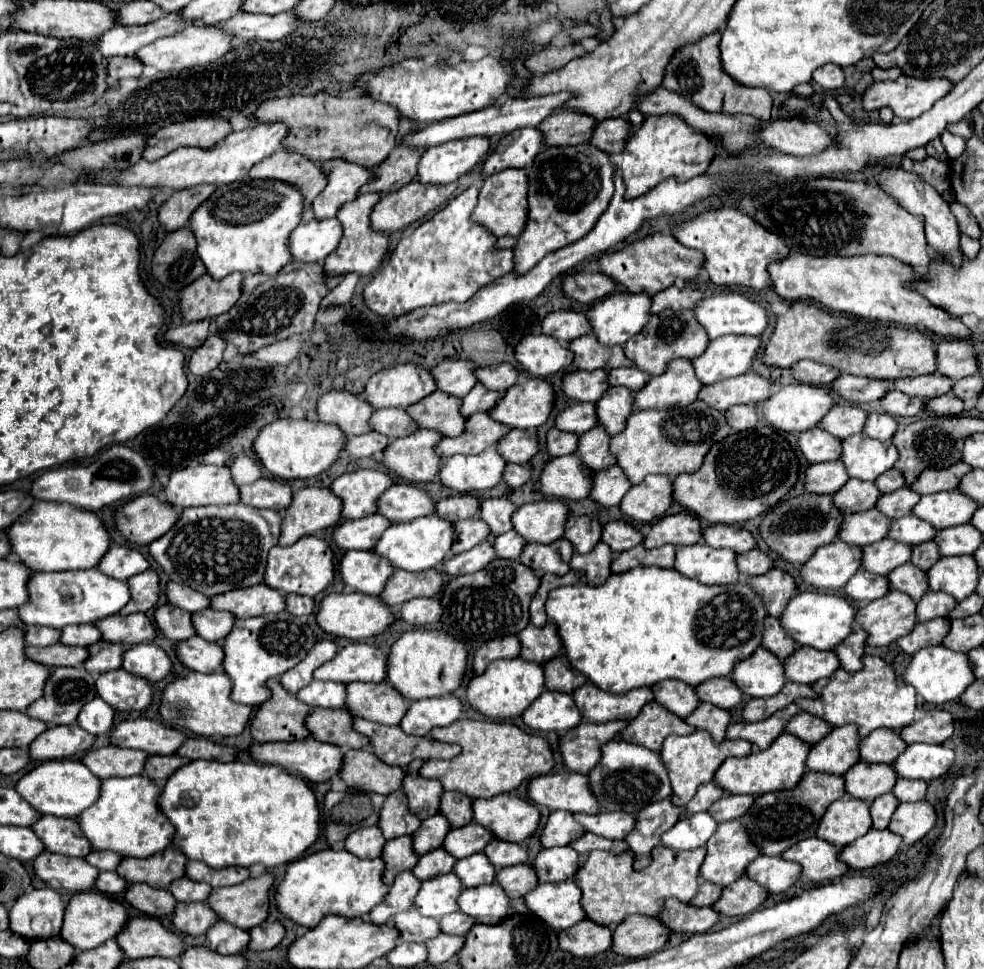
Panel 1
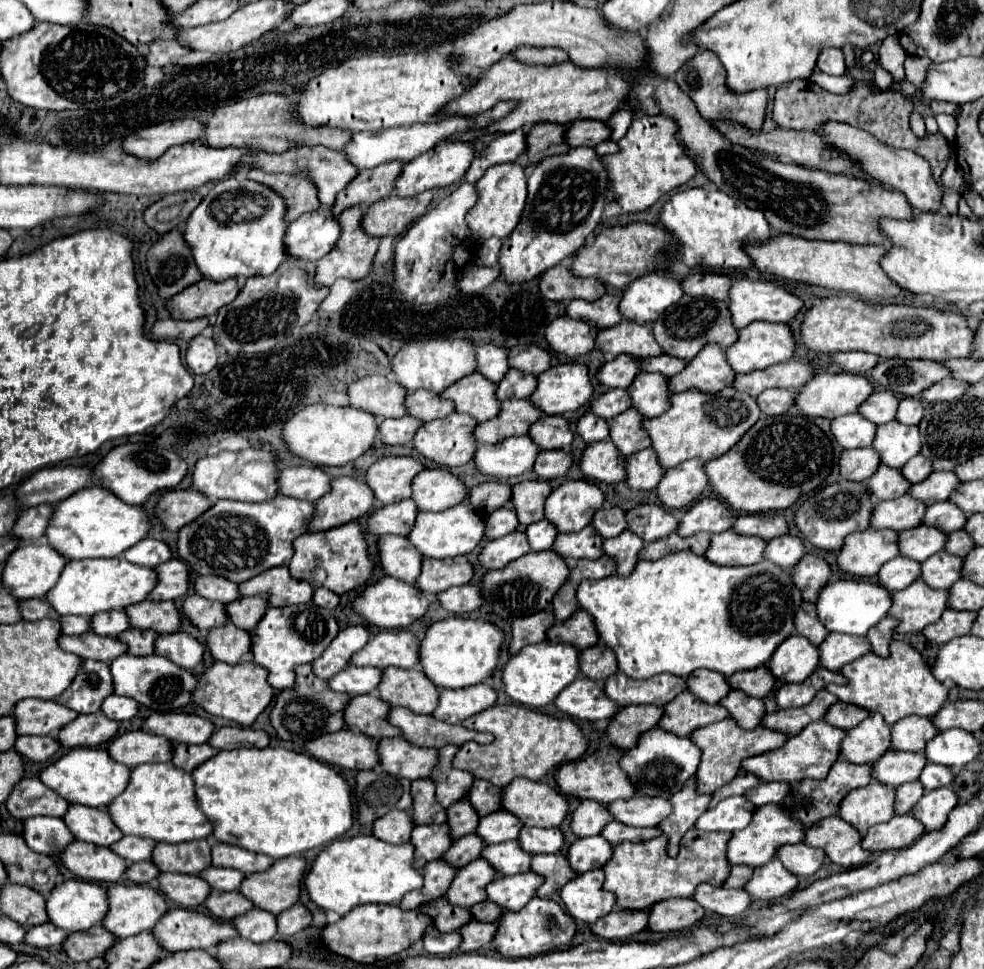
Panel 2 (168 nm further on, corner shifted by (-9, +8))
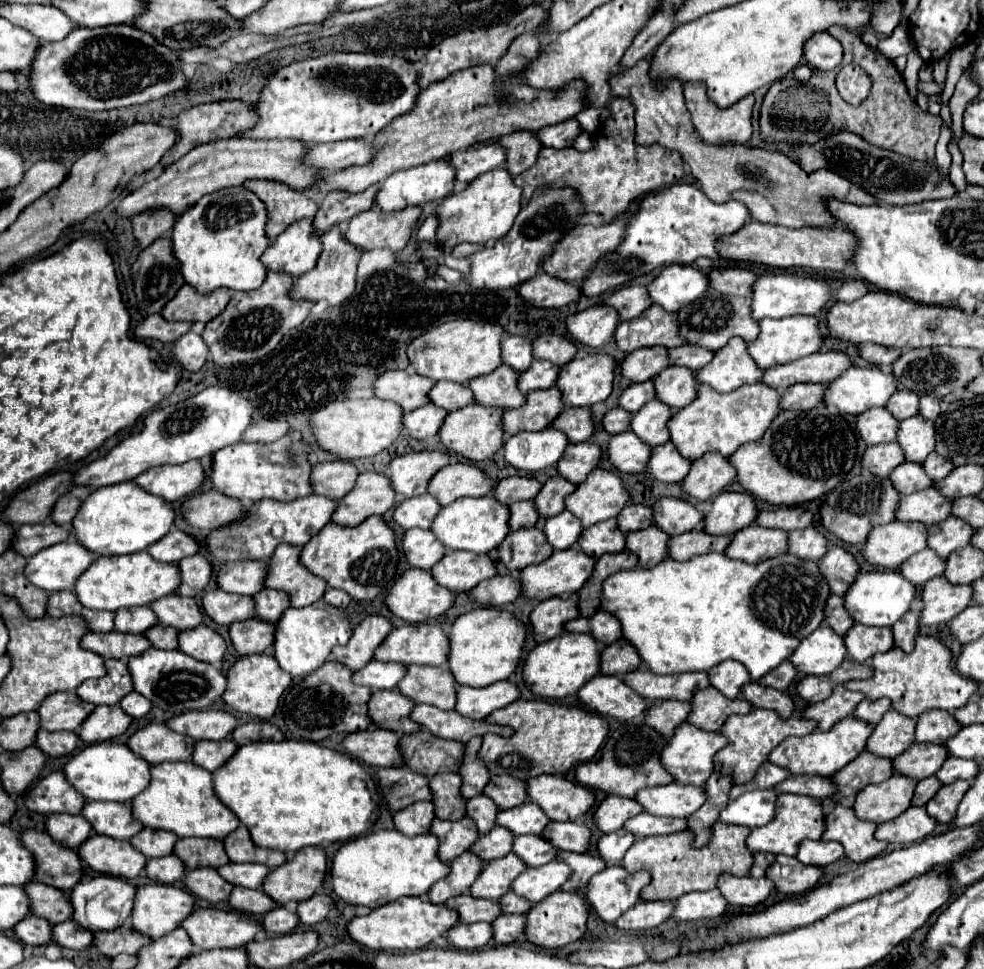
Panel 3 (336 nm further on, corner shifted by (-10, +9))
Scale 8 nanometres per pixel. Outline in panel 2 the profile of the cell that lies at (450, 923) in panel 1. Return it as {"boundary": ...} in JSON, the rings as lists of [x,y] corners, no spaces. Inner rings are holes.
{"boundary":[[[487,900],[485,902],[479,902],[477,906],[473,906],[469,910],[471,910],[473,920],[479,920],[479,922],[495,922],[501,916],[501,908],[499,906],[493,906]]]}

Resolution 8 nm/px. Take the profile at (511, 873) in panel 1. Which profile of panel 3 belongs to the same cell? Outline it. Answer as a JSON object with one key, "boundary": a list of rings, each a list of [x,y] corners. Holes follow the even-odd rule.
{"boundary":[[[558,853],[556,861],[566,861],[574,869],[570,881],[566,881],[566,885],[562,887],[564,891],[584,889],[590,883],[590,877],[606,869],[606,863],[602,859],[588,853]]]}

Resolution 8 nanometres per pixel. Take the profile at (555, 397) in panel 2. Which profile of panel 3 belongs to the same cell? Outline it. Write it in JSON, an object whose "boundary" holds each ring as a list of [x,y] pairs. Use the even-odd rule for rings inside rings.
{"boundary":[[[604,353],[576,357],[562,365],[556,385],[562,389],[564,405],[590,407],[594,403],[606,401],[612,393],[616,367],[618,361]]]}

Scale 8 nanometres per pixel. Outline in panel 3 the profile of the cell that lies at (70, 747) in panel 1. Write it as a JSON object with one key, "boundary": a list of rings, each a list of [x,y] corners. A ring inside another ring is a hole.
{"boundary":[[[98,705],[82,723],[78,735],[84,745],[108,741],[122,735],[128,729],[130,721],[132,717],[126,715],[118,705]]]}

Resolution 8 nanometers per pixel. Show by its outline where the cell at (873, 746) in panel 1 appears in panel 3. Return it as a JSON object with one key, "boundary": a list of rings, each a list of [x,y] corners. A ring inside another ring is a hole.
{"boundary":[[[926,711],[922,717],[918,717],[918,729],[916,729],[916,741],[918,743],[946,743],[950,737],[954,737],[962,725],[954,719],[948,711]]]}

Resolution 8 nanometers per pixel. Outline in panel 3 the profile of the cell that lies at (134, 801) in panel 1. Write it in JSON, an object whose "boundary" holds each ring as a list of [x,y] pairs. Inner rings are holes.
{"boundary":[[[180,761],[180,763],[160,763],[156,767],[152,767],[152,781],[148,785],[148,789],[144,789],[134,801],[132,801],[132,811],[138,817],[138,821],[144,823],[144,827],[150,829],[166,829],[166,831],[174,831],[178,837],[194,837],[198,833],[200,838],[224,839],[238,825],[238,817],[218,799],[218,795],[214,793],[214,785],[212,785],[212,773],[194,765],[192,761]]]}

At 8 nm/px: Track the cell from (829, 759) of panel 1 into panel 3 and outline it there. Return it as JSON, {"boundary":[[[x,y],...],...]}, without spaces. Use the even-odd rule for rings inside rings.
{"boundary":[[[888,711],[886,717],[876,725],[874,733],[868,739],[868,751],[876,753],[880,757],[898,757],[898,753],[904,753],[914,741],[916,731],[916,719],[906,717],[898,711]]]}

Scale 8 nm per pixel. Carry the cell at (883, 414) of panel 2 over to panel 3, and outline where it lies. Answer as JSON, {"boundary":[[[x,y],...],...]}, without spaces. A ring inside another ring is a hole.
{"boundary":[[[898,391],[890,401],[888,401],[888,409],[890,413],[894,413],[894,417],[898,417],[898,421],[904,421],[908,417],[918,415],[918,405],[920,405],[920,397],[914,391]]]}

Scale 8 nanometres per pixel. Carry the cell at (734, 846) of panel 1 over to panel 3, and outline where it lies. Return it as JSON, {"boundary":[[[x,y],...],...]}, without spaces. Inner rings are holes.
{"boundary":[[[782,793],[778,797],[778,817],[774,821],[770,821],[764,827],[756,827],[752,829],[752,833],[748,835],[748,849],[750,851],[766,851],[766,853],[784,853],[784,855],[796,855],[798,853],[798,845],[804,839],[820,839],[826,823],[824,823],[824,807],[822,801],[810,795],[796,795],[796,793]]]}

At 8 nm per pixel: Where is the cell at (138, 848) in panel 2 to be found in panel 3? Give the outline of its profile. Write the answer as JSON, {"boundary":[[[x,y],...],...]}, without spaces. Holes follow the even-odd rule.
{"boundary":[[[142,829],[140,833],[136,833],[130,843],[142,851],[148,859],[152,857],[164,857],[164,855],[170,855],[174,851],[174,845],[176,845],[178,837],[170,831],[164,831],[164,829]]]}

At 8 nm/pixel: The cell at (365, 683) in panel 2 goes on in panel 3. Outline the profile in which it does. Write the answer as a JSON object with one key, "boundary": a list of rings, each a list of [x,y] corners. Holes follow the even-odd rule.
{"boundary":[[[370,661],[370,665],[366,665],[366,669],[360,669],[354,673],[354,683],[372,687],[374,691],[396,689],[404,675],[406,675],[406,665],[402,665],[402,663]]]}

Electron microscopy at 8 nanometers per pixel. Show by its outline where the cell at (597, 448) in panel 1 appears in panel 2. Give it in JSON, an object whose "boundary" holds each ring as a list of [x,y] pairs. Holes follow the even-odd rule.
{"boundary":[[[625,410],[609,420],[609,438],[623,456],[635,454],[649,446],[649,436],[641,430],[643,418],[633,410]]]}

